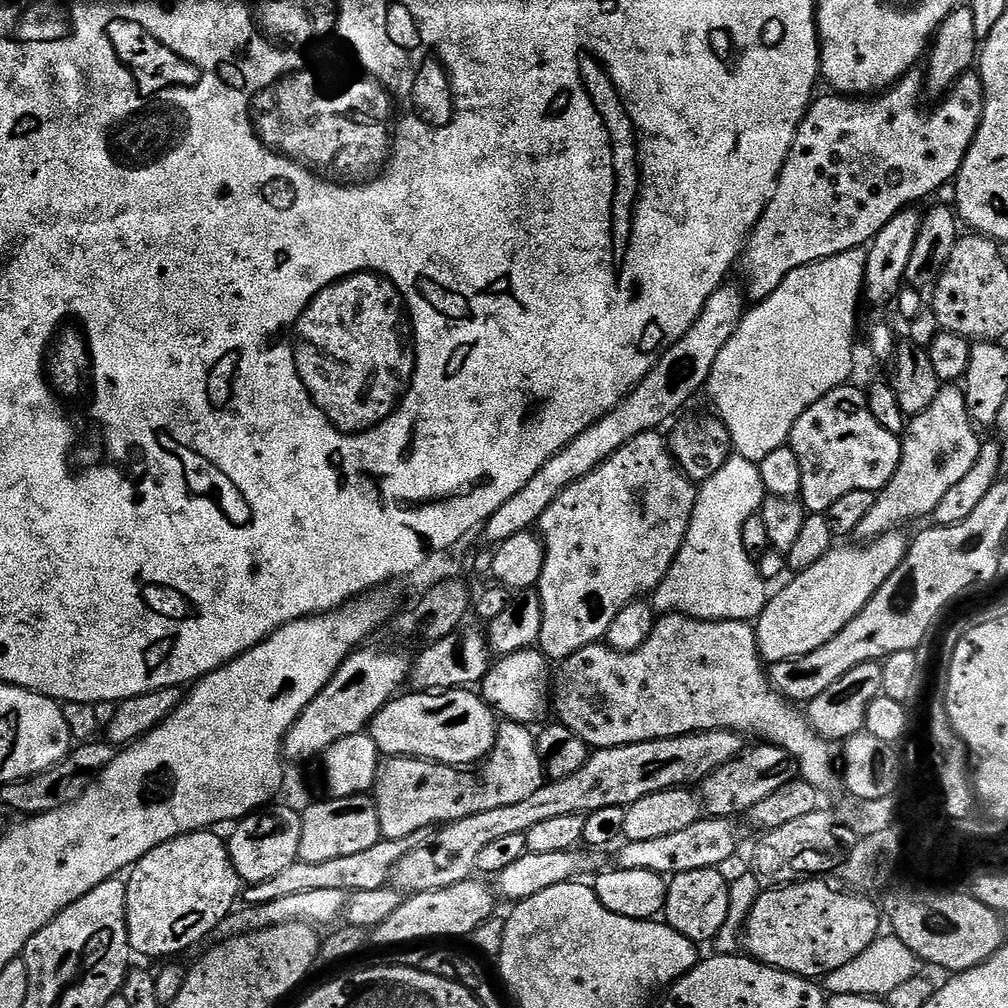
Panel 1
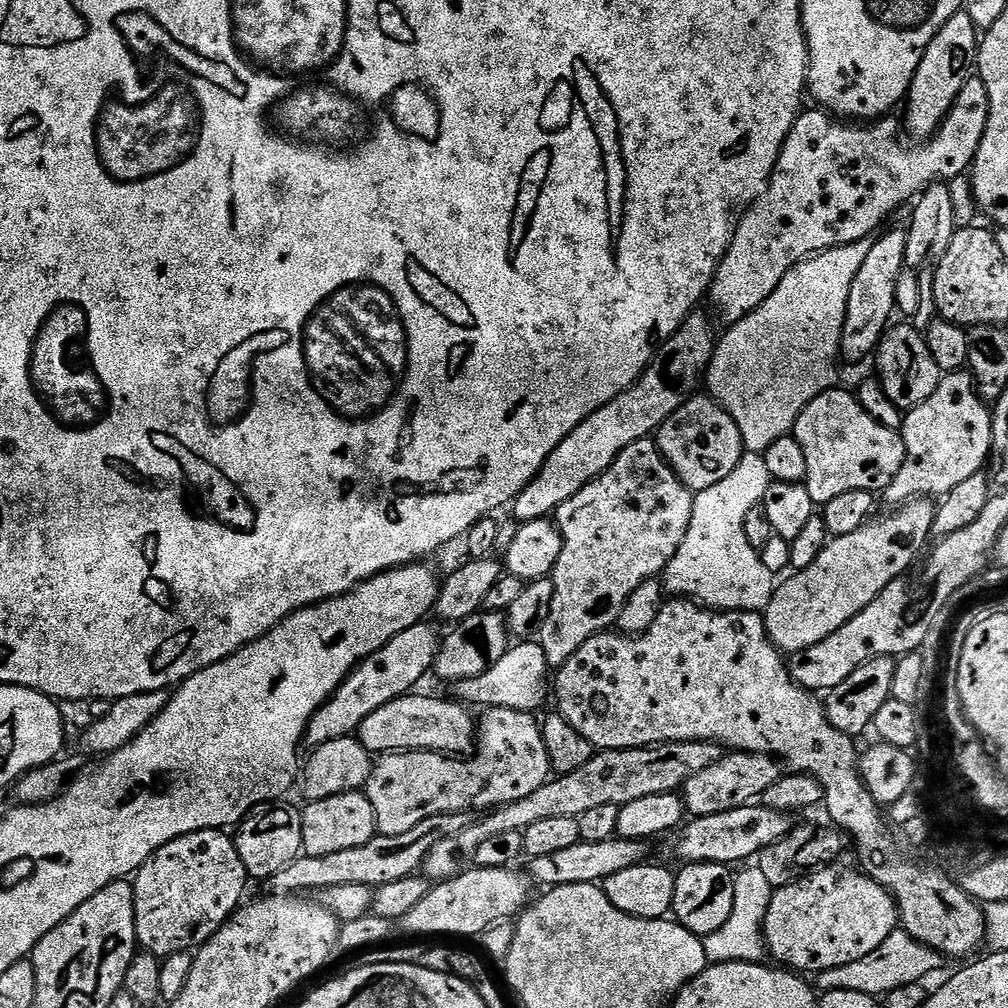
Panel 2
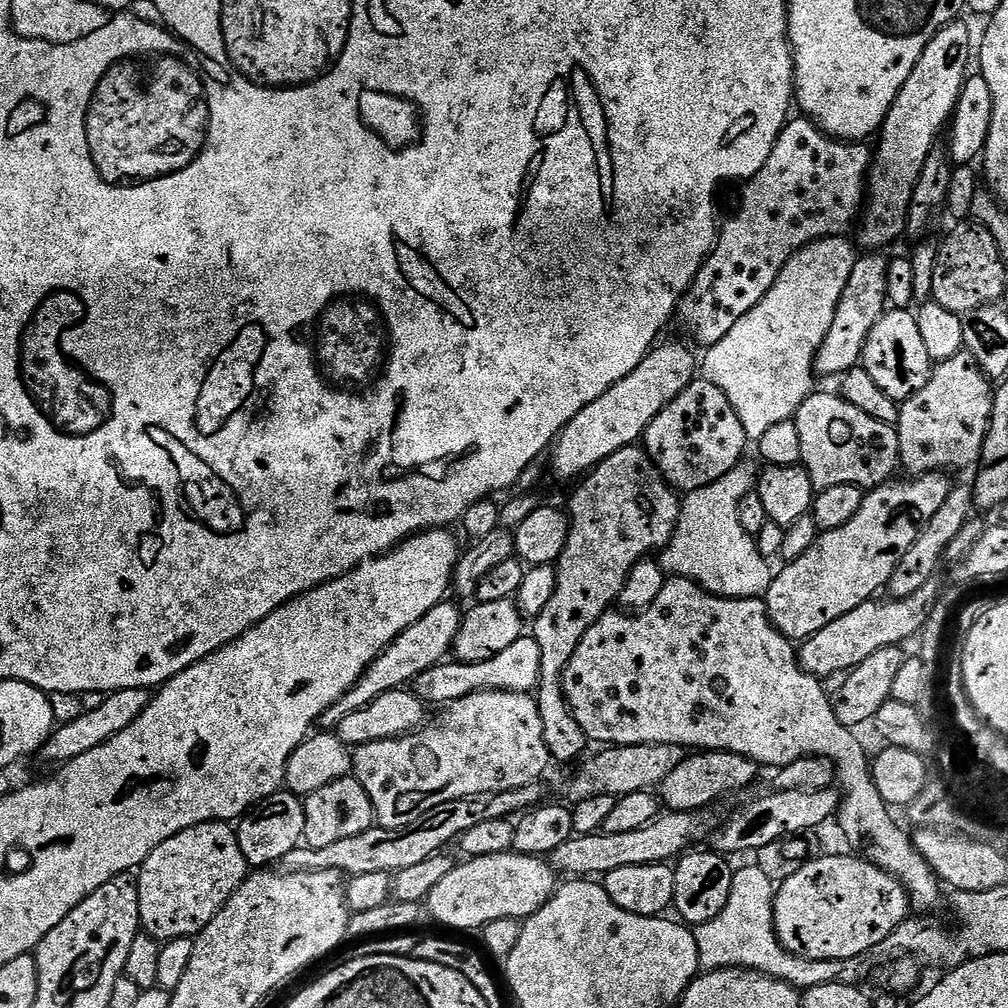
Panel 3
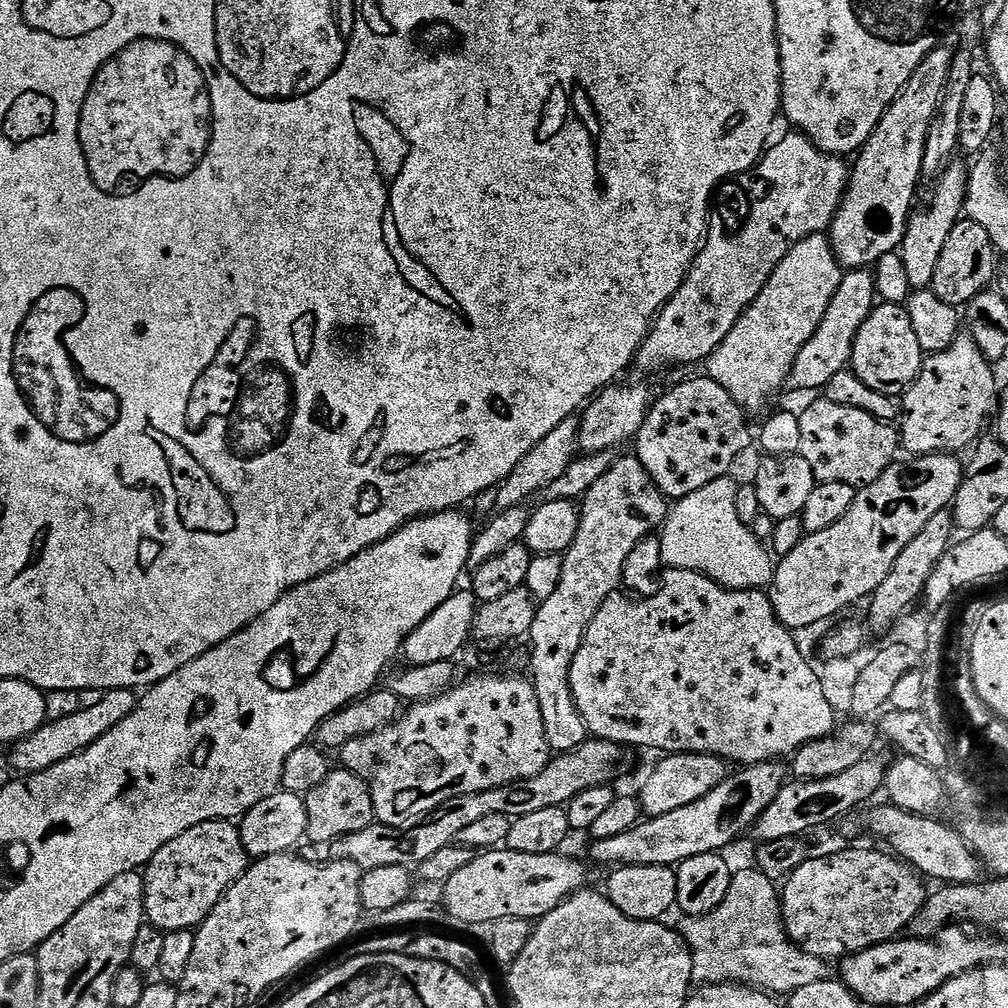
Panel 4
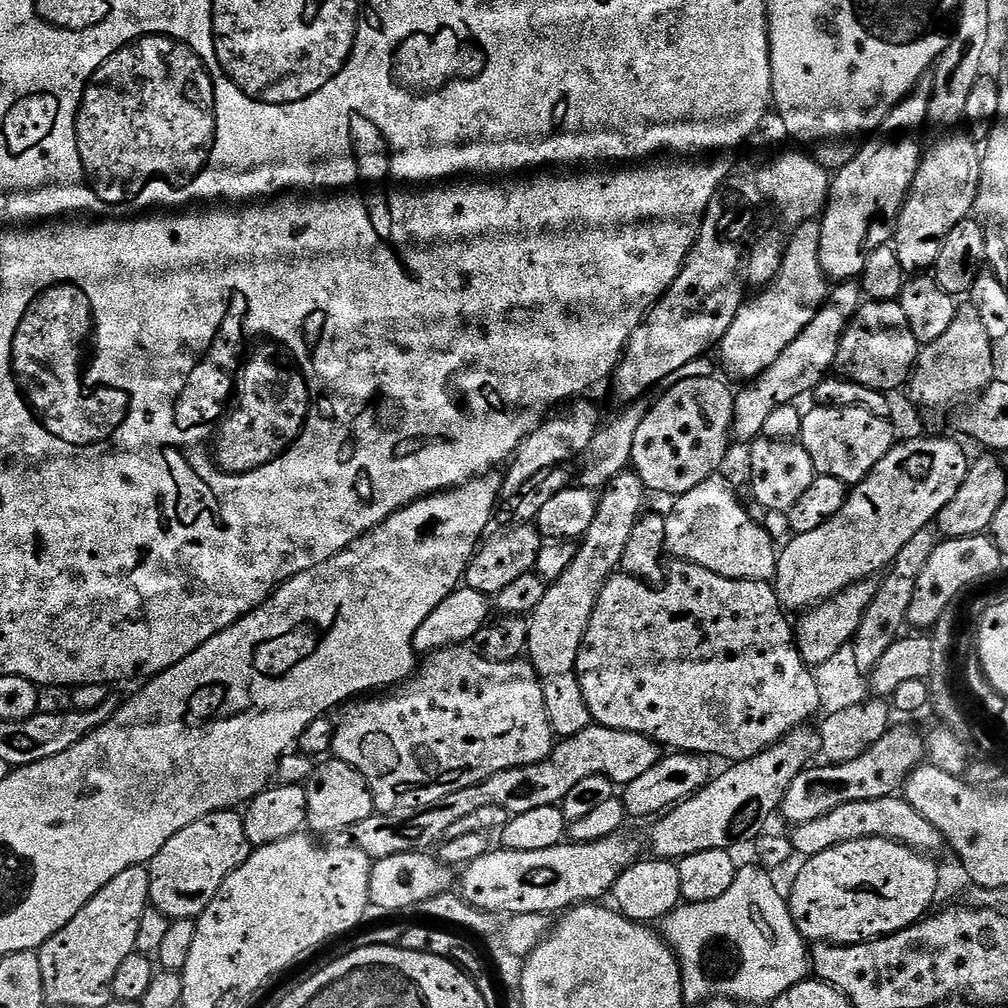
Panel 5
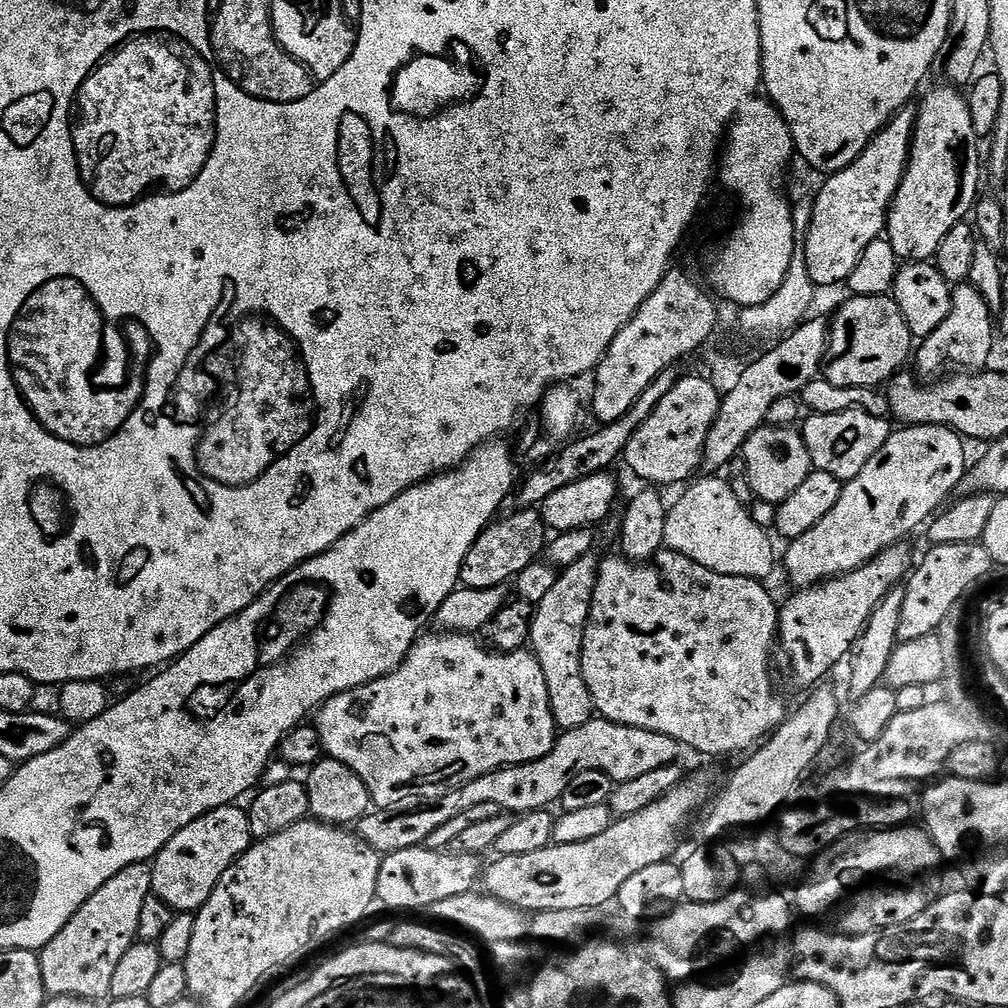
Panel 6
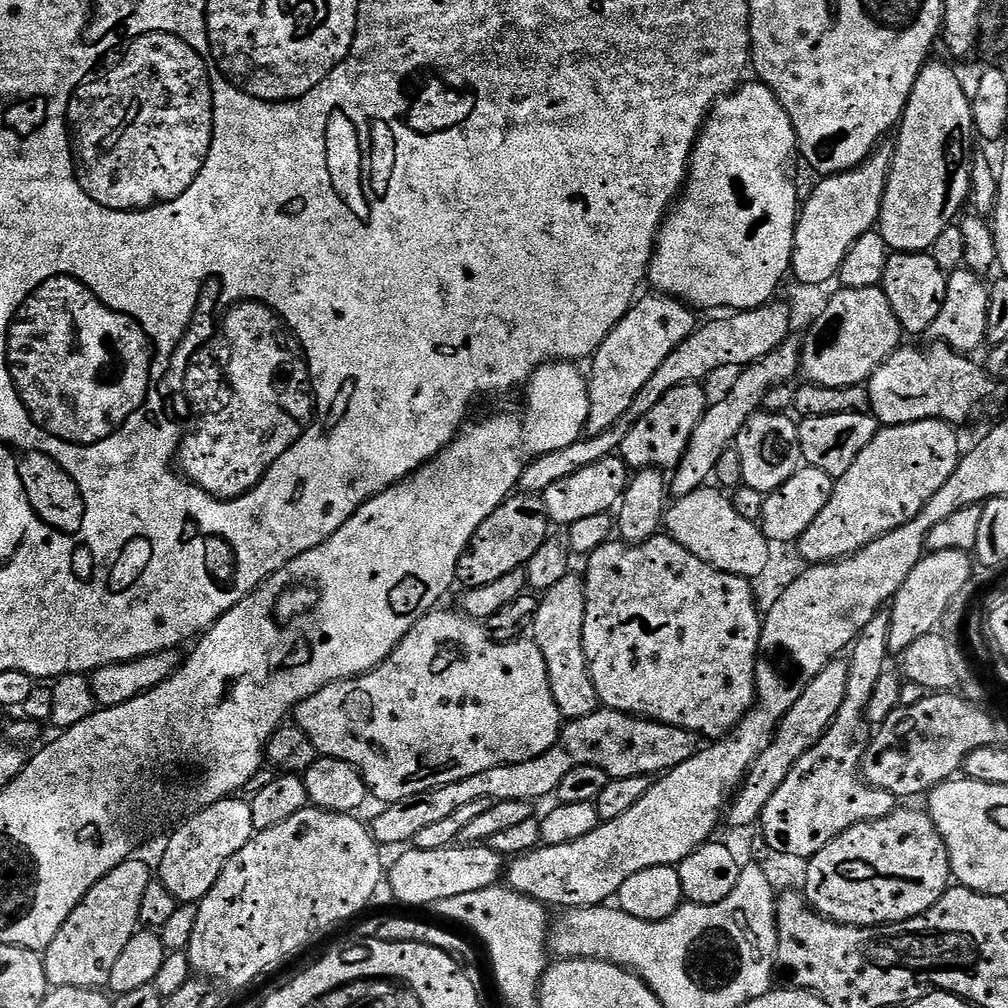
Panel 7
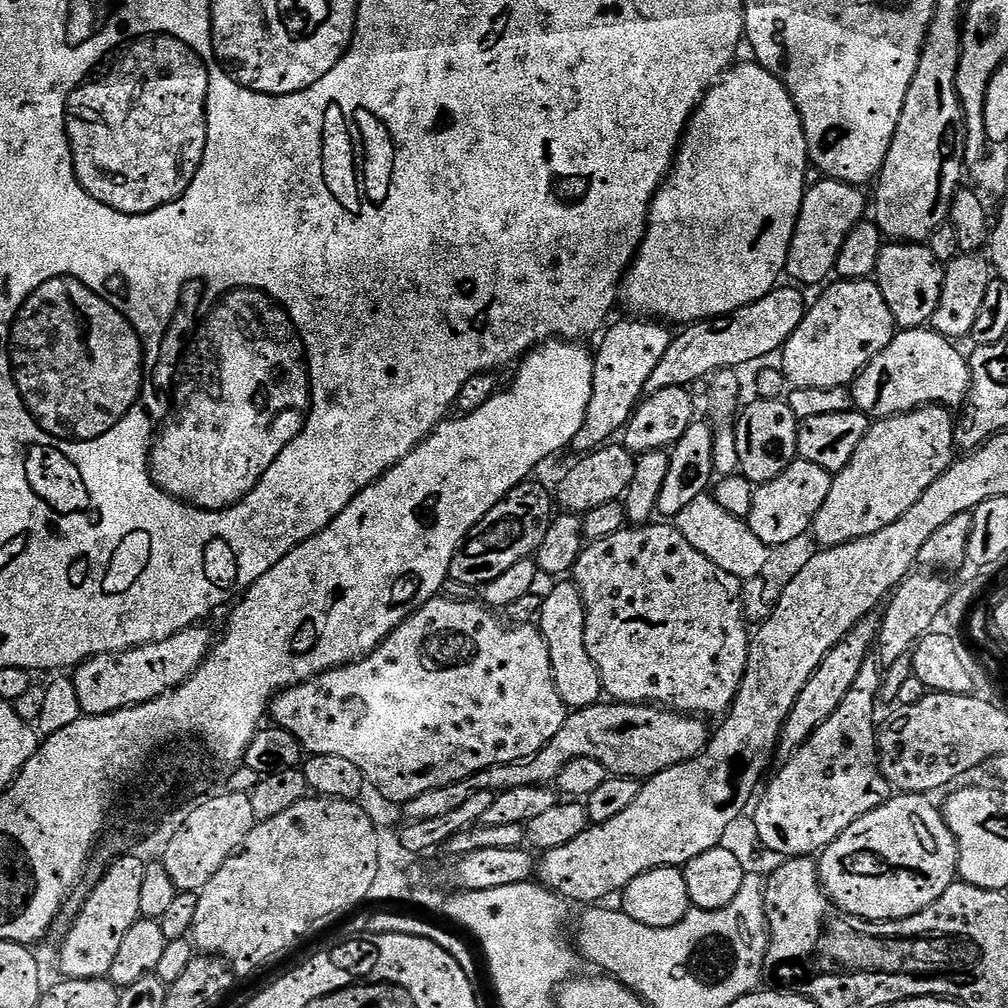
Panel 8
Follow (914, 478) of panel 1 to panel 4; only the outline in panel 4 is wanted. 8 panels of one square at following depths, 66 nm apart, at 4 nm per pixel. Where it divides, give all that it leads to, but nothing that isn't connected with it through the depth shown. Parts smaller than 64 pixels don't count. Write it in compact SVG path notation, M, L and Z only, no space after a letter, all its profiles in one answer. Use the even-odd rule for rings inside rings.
M961 334L949 348L933 352L925 359L916 383L911 384L902 397L904 425L899 425L898 432L902 437L903 451L912 456L929 456L935 452L960 454L963 453L963 448L971 449L981 439L980 431L987 420L989 423L997 404L998 387L995 382L993 361L985 358L971 335Z

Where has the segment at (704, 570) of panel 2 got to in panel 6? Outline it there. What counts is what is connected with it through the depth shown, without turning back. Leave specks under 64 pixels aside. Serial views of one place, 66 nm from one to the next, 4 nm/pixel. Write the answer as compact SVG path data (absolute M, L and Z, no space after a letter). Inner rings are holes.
M716 474L703 478L705 480L689 483L683 489L685 492L677 498L676 505L672 504L667 509L663 547L723 576L767 581L772 567L778 564L778 552L776 556L769 533L758 526L746 505L738 502L727 479L719 480L721 477Z

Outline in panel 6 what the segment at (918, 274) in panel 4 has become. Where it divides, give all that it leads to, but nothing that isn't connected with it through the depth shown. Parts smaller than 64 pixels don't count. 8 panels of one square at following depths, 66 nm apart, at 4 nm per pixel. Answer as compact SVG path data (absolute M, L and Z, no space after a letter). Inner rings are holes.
M942 84L942 87L930 91L916 108L916 130L912 137L907 170L892 199L885 228L886 238L902 262L931 261L946 234L957 224L963 223L975 209L981 191L980 176L984 174L984 160L982 152L980 156L978 124L970 114L965 95L957 92L955 87Z

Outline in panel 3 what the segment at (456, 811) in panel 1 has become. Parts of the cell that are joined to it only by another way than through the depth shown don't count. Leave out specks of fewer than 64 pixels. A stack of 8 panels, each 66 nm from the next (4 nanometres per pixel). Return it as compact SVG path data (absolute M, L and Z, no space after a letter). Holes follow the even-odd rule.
M476 692L456 700L443 709L444 728L431 728L425 726L419 732L413 732L410 736L399 736L393 740L383 740L382 742L372 742L370 744L359 745L354 752L354 775L362 782L366 794L370 794L370 802L376 811L376 824L382 828L409 828L414 822L418 822L427 812L433 812L444 804L449 804L455 800L471 800L473 798L487 798L496 795L497 792L509 792L525 788L527 784L537 783L540 775L547 770L550 765L550 757L546 750L546 738L542 738L542 718L536 705L535 699L529 693L518 692Z

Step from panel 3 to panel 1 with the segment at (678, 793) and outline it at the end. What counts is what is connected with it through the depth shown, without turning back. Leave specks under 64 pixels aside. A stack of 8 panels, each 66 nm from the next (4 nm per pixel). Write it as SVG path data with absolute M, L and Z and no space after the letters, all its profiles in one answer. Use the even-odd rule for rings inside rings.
M767 742L757 745L757 748L749 747L736 759L726 762L726 766L714 770L702 782L702 804L709 817L736 818L739 812L740 815L747 814L754 806L758 806L758 802L762 802L762 798L794 778L794 761L786 750Z

